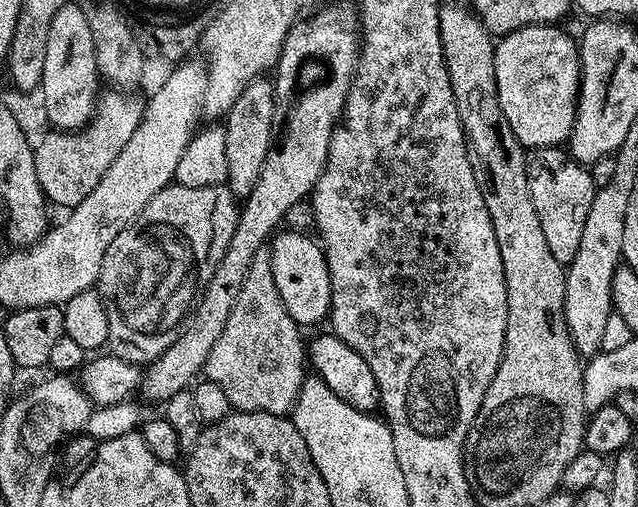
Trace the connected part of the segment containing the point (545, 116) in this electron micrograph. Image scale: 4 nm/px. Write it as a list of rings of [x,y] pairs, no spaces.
[[[555,24],[526,26],[512,34],[502,35],[494,43],[495,79],[501,112],[505,112],[505,120],[509,120],[513,136],[517,136],[517,140],[524,148],[559,146],[570,139],[571,130],[575,127],[581,91],[579,47],[576,39],[571,39],[565,31],[559,29],[563,28]]]

